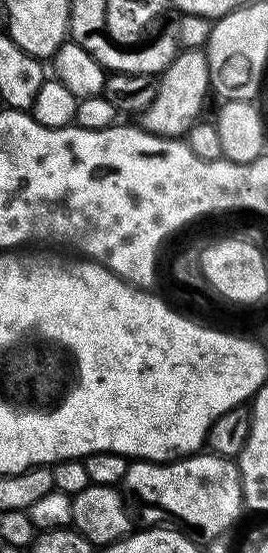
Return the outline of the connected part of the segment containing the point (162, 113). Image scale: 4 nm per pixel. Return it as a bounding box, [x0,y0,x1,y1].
[140,49,211,139]

